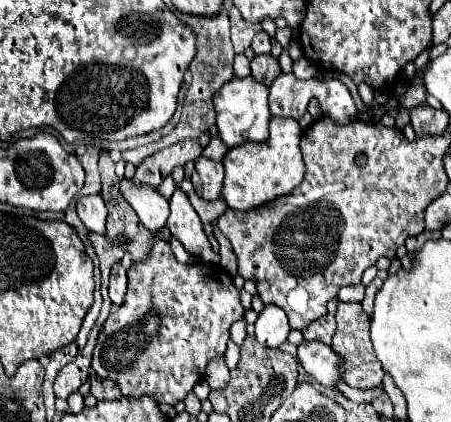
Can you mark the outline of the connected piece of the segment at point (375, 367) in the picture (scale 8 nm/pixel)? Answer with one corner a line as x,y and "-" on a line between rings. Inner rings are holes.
339,302
337,308
337,332
333,336
331,348
339,352
345,360
345,382
353,388
375,388
383,380
383,370
379,360
375,358
371,340
369,340
369,316
361,310
361,304
353,302

